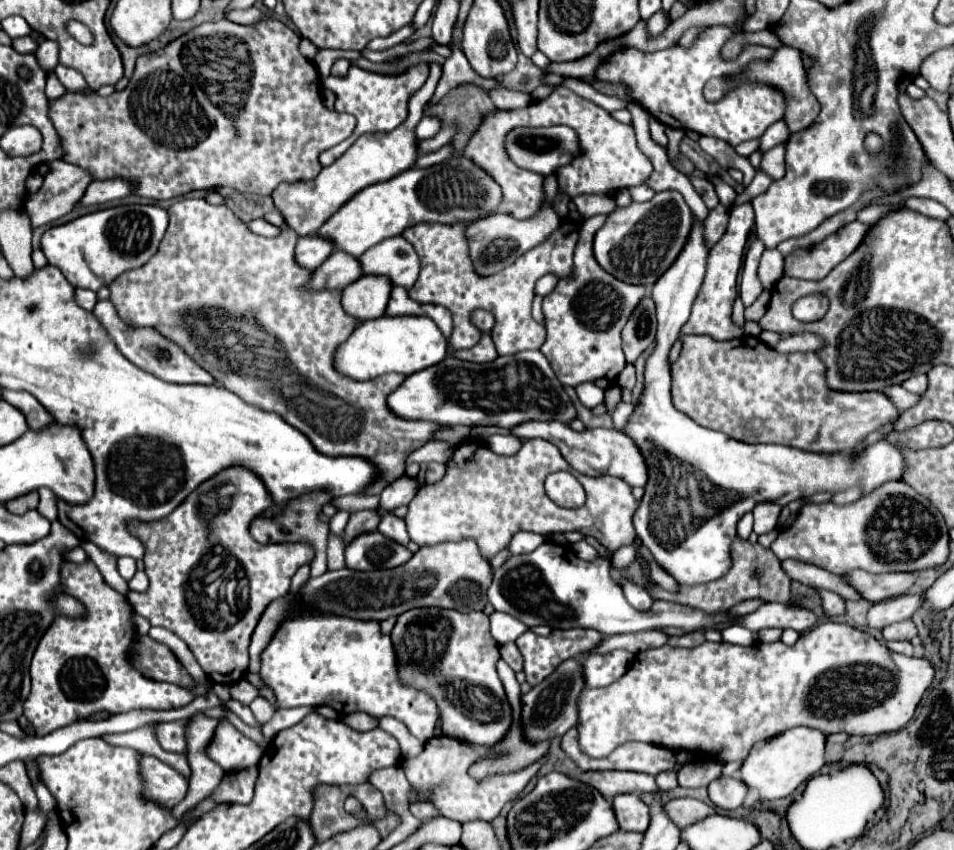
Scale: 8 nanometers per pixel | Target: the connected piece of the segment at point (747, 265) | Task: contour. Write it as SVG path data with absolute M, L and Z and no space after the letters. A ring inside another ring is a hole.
M753 238L749 244L745 262L743 262L743 276L741 276L741 288L739 288L739 296L741 296L745 308L749 308L763 290L761 280L757 276L757 268L759 268L759 260L761 260L763 250L765 250L763 244L759 244L759 240Z

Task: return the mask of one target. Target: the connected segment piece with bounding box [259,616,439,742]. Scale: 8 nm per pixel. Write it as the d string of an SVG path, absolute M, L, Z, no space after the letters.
M305 616L303 620L291 620L291 624L283 624L283 632L279 632L279 636L275 636L275 640L271 640L271 644L263 650L263 664L261 664L261 680L265 682L267 688L273 690L279 708L295 708L295 706L331 706L333 710L337 710L337 714L345 716L351 712L367 712L369 716L393 716L397 720L401 720L409 732L419 738L421 742L427 742L433 738L433 728L437 722L437 708L435 702L419 690L407 688L405 684L399 684L399 678L395 676L395 656L393 656L393 648L391 648L391 638L387 634L379 632L379 622L359 622L359 620L335 620L335 616Z

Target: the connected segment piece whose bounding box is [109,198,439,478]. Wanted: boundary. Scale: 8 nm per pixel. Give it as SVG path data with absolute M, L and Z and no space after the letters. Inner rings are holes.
M195 198L179 200L167 212L169 228L157 254L141 268L123 272L109 286L109 300L117 314L131 326L157 328L165 338L179 344L193 362L209 370L219 386L225 386L247 404L265 412L277 412L287 424L303 430L319 452L327 456L371 456L379 468L387 468L391 476L399 478L405 472L403 460L419 444L429 442L431 432L439 424L399 420L387 412L387 392L393 392L405 376L387 374L385 378L355 382L333 370L333 348L353 332L357 320L347 314L343 316L341 290L305 292L303 286L311 272L297 268L293 260L293 248L299 236L291 230L283 230L277 238L257 236L227 206L213 206Z

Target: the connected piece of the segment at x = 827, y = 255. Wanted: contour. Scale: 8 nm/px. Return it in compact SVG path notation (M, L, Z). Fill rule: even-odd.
M863 222L841 228L835 236L829 236L827 242L819 244L815 252L799 252L799 256L791 256L791 260L785 258L785 274L806 280L822 280L839 262L859 248L871 228L871 224Z

